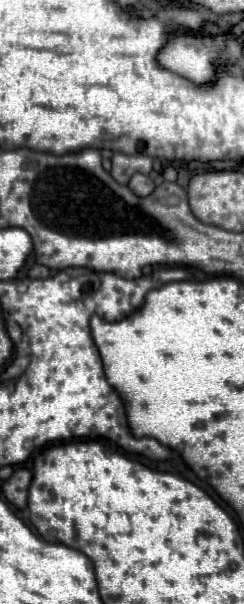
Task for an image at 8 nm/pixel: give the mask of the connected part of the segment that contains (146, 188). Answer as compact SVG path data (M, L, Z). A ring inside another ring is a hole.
M134 174L132 180L128 182L128 188L136 194L136 196L148 196L154 190L154 182L150 180L150 176L144 174Z

